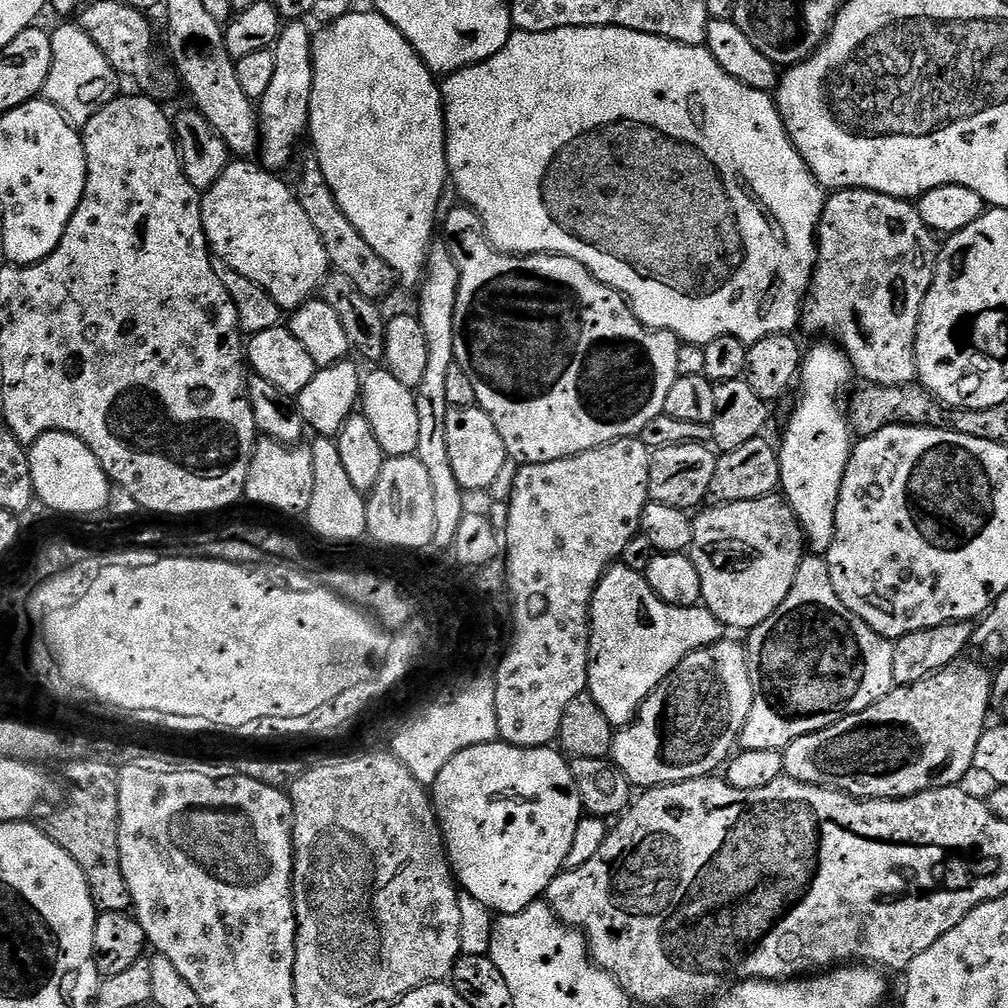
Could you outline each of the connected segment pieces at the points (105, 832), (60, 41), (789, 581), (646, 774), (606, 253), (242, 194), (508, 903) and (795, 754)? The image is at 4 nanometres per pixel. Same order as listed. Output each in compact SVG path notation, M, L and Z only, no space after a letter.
M91 758L69 763L68 780L72 783L72 793L64 808L60 808L48 824L43 825L44 833L82 870L88 883L92 900L100 912L131 913L132 895L122 878L122 862L118 850L118 830L120 829L120 774L114 765Z
M64 22L61 28L51 29L54 58L50 62L50 78L46 78L43 99L50 103L68 119L73 126L83 126L102 105L109 104L118 95L116 71L106 62L106 54L94 46L90 37L79 26Z
M780 494L754 498L750 502L708 506L700 514L692 521L690 555L698 570L698 578L702 578L700 599L703 607L712 611L725 629L754 629L786 602L786 594L790 594L790 586L794 586L794 574L798 574L798 566L806 555L806 541L798 518Z
M731 638L718 640L708 648L688 653L688 657L649 694L636 719L613 735L611 759L624 771L628 781L640 790L713 775L716 767L720 763L721 767L733 755L751 705L747 647Z
M559 28L549 32L516 30L506 42L506 46L498 50L498 54L477 64L471 64L469 68L447 73L442 80L442 95L444 98L444 129L446 130L446 162L451 187L453 189L456 187L457 194L464 199L461 201L480 215L480 221L484 223L484 234L492 241L494 248L500 249L501 252L511 252L521 256L551 254L574 258L574 262L586 266L591 276L596 276L603 284L609 284L611 288L616 289L628 301L633 314L645 326L673 332L681 342L686 344L703 346L714 342L714 338L733 336L741 340L743 344L751 346L767 336L792 334L797 331L800 322L800 305L804 303L804 293L807 292L808 284L812 281L812 270L816 262L816 227L820 225L826 192L817 184L802 154L798 154L798 150L792 144L792 139L788 137L780 111L776 108L775 99L767 92L748 88L742 82L730 78L730 74L726 74L726 70L722 70L722 66L714 62L707 47L679 44L677 40L667 40L661 36L651 36L645 32L625 28Z
M248 158L233 159L222 170L222 178L214 186L203 189L200 198L202 226L213 256L222 258L230 270L237 271L243 278L256 283L277 303L282 310L295 310L313 299L320 291L320 285L330 275L326 246L318 238L306 210L298 202L295 191L275 171L268 171L259 163L251 164Z
M503 742L470 746L442 766L442 774L430 785L430 795L457 885L493 914L509 916L526 910L547 893L558 873L565 871L566 854L570 854L582 809L572 765L563 751L552 746L519 748Z
M961 658L955 664L950 664L942 671L930 674L913 684L893 687L892 692L886 694L886 698L874 702L874 706L870 706L858 714L850 714L839 720L834 726L826 726L826 730L806 734L802 738L790 742L787 748L783 749L784 775L803 784L813 784L819 788L833 788L836 792L845 792L848 796L855 796L857 800L901 800L903 796L916 796L919 792L930 792L934 788L951 788L959 785L960 779L967 772L973 771L972 763L974 762L974 754L978 750L978 742L990 724L988 707L991 706L992 700L994 701L993 673L991 671L988 673L982 665L975 664L974 661L968 659Z

